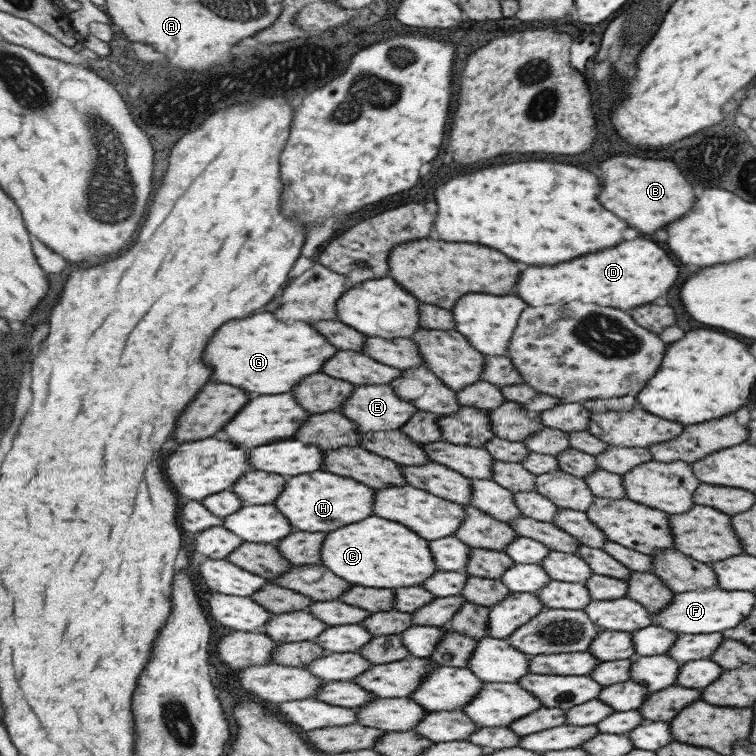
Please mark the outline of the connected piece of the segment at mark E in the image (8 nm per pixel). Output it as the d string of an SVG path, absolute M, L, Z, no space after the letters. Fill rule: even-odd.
M362 384L354 386L351 395L339 407L339 412L357 425L360 433L399 429L418 409L399 399L387 384Z

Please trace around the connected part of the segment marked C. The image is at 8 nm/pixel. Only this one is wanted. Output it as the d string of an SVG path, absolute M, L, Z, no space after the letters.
M371 515L349 526L329 532L321 544L321 564L339 578L371 588L415 586L435 571L427 541L398 522Z

